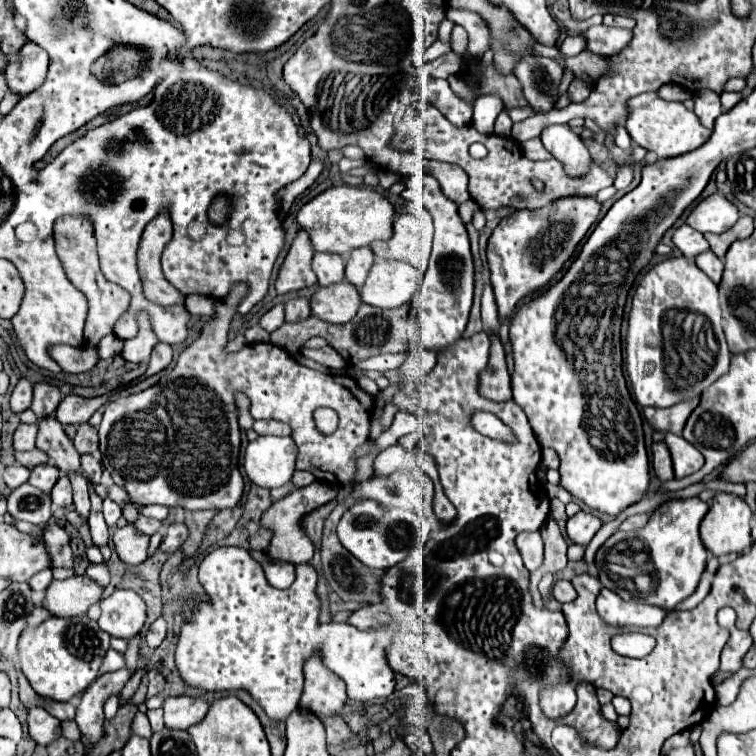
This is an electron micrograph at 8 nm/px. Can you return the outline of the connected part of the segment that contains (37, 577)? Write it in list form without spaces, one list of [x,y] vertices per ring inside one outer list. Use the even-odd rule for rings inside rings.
[[[48,568],[48,570],[42,570],[42,572],[34,574],[28,584],[30,584],[32,590],[44,590],[50,582],[52,582],[52,570]]]

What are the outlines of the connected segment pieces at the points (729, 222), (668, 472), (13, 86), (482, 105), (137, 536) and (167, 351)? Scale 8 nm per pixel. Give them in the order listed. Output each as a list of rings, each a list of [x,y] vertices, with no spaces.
[[[720,192],[704,198],[686,218],[686,224],[690,224],[692,228],[696,228],[698,232],[706,234],[706,232],[714,232],[714,234],[722,234],[726,232],[730,226],[734,226],[734,222],[740,218],[740,210]]]
[[[666,442],[652,444],[652,466],[662,482],[674,480],[674,468],[670,462],[670,452],[666,450]]]
[[[34,42],[24,44],[24,48],[20,50],[18,56],[20,56],[18,64],[16,64],[16,60],[8,62],[8,66],[4,70],[4,78],[12,92],[18,92],[24,96],[24,94],[36,90],[38,84],[44,82],[48,64],[50,64],[50,56],[46,54],[44,48],[40,48]]]
[[[494,94],[488,96],[480,96],[474,100],[474,118],[472,118],[472,126],[480,132],[480,134],[494,134],[494,122],[496,116],[504,110],[502,100]]]
[[[126,524],[124,528],[116,528],[112,542],[122,562],[140,564],[148,558],[148,536],[138,532],[134,526]]]
[[[158,342],[158,344],[154,346],[154,350],[152,350],[152,360],[150,360],[150,364],[148,364],[146,376],[152,376],[152,374],[164,370],[164,368],[170,364],[170,360],[172,360],[172,348],[170,348],[168,344]]]

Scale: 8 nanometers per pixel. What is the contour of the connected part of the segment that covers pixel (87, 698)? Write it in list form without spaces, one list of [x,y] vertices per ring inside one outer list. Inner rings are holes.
[[[126,668],[116,672],[106,672],[98,676],[80,696],[80,704],[76,710],[76,722],[80,726],[82,736],[86,738],[86,750],[92,748],[94,742],[102,738],[102,722],[104,722],[104,700],[120,694],[124,684],[130,680],[130,672]]]

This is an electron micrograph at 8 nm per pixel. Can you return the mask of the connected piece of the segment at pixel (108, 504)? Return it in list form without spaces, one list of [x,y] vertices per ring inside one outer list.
[[[104,498],[102,510],[104,510],[104,518],[106,518],[106,524],[108,524],[108,526],[114,526],[116,520],[122,516],[120,506],[118,506],[114,500],[110,500],[110,498]]]

